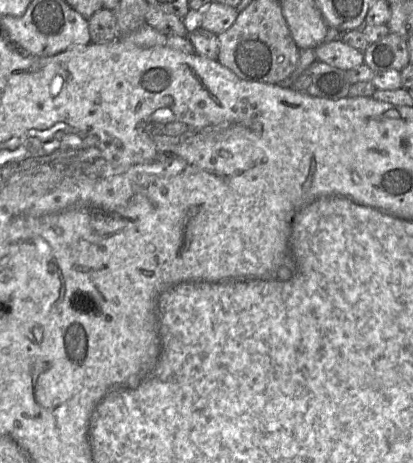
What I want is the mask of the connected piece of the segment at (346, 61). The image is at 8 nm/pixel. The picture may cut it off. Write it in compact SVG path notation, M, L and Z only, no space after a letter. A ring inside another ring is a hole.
M342 41L323 42L314 51L317 61L324 62L344 71L364 64L364 52Z

